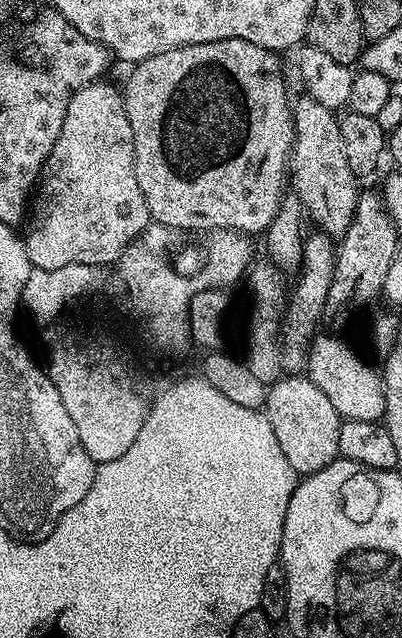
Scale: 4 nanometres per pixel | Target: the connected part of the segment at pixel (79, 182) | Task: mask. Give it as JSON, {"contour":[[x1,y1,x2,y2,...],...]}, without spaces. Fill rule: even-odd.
{"contour":[[111,82,88,84,77,90,66,106,62,134,58,134,54,150,50,150,44,163,38,191,26,220,28,233,22,236,33,268,58,270,58,266,75,264,115,265,129,244,136,241,150,223,148,207,134,174,135,161,134,134,130,130,130,118,126,118,123,91]]}

